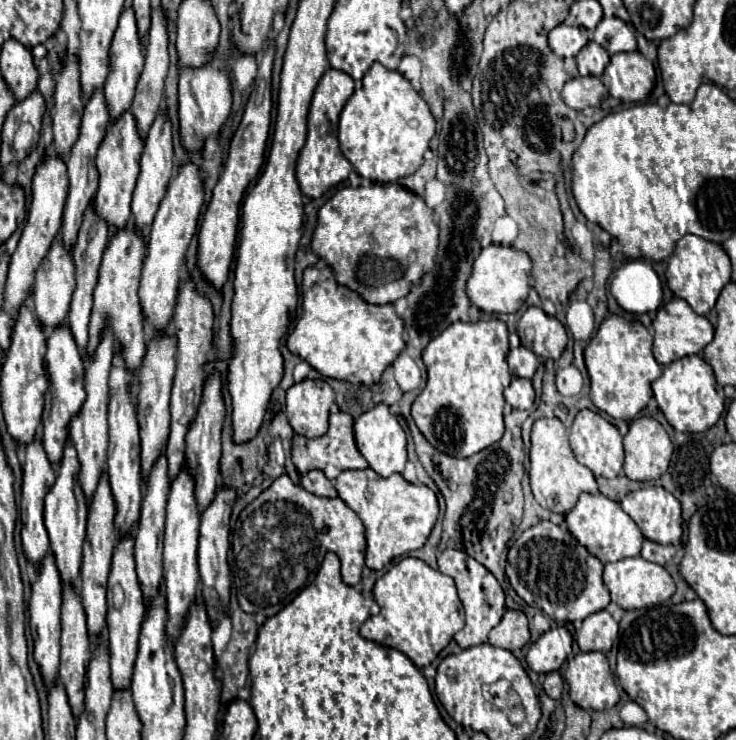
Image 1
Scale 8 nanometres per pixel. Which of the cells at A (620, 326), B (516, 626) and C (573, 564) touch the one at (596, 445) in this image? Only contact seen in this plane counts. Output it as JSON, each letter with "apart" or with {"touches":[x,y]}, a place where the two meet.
{"A":{"touches":[607,416]},"B":"apart","C":"apart"}

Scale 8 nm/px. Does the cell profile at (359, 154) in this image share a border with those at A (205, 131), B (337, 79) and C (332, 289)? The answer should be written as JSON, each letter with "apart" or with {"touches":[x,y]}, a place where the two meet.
{"A":"apart","B":{"touches":[337,132]},"C":"apart"}

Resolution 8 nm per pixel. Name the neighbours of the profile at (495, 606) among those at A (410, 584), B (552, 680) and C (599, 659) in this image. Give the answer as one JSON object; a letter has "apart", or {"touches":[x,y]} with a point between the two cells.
{"A":{"touches":[458,596]},"B":"apart","C":"apart"}

